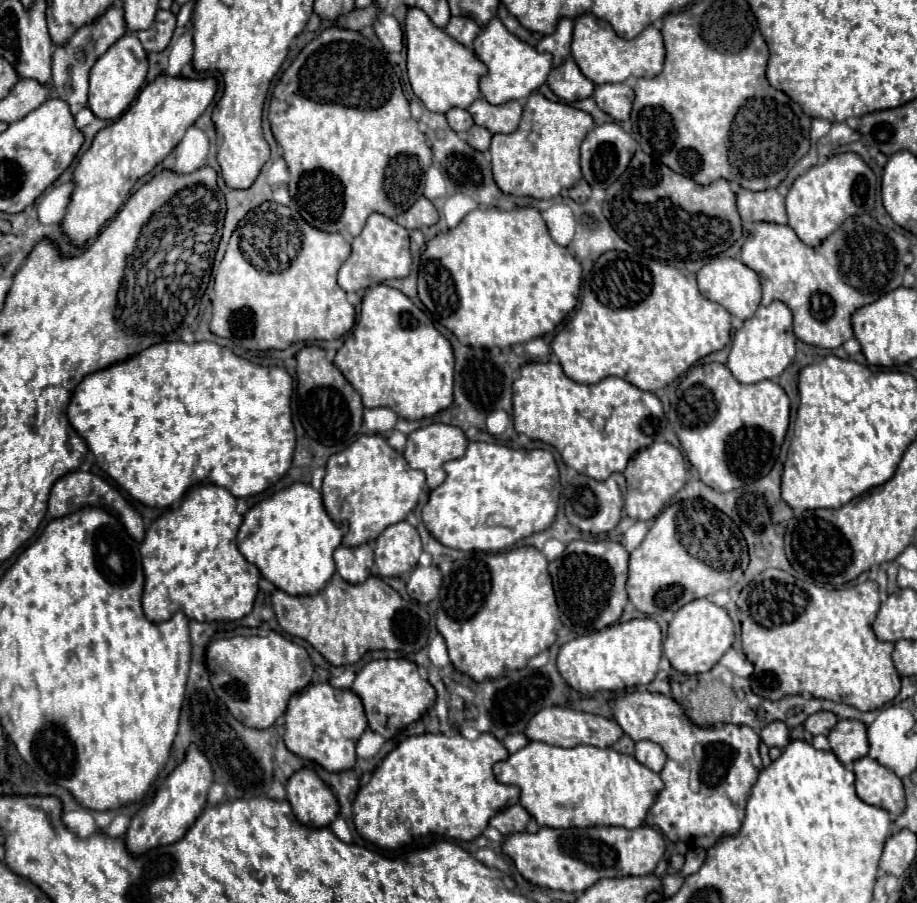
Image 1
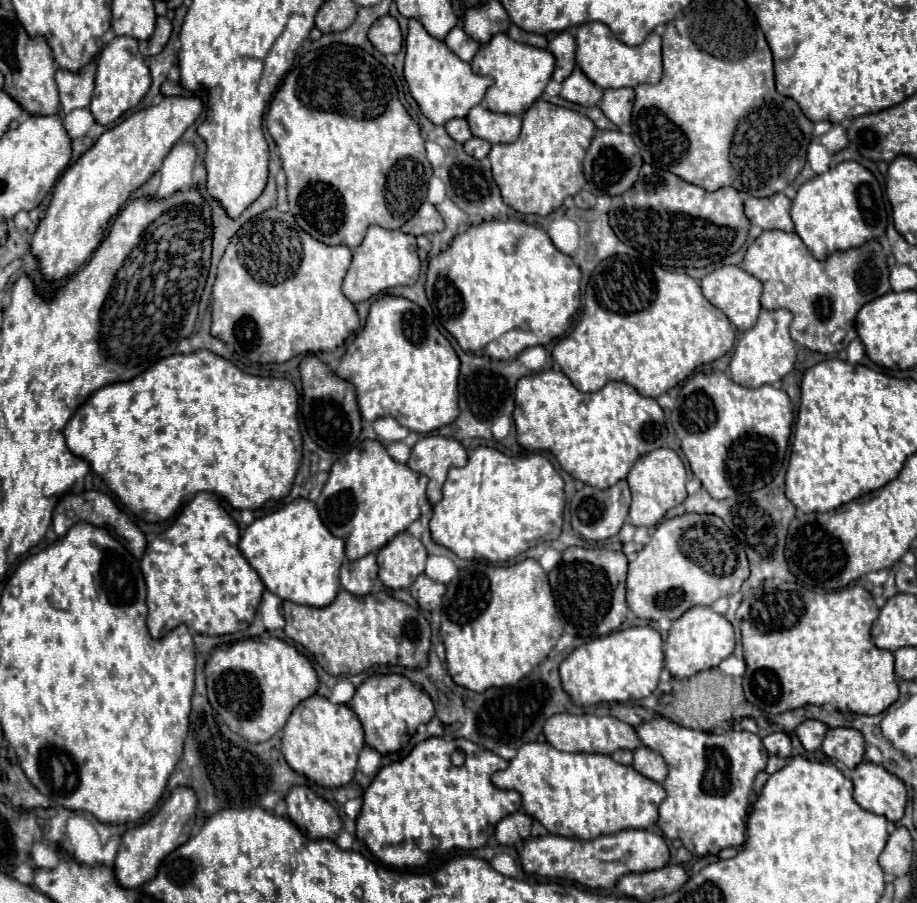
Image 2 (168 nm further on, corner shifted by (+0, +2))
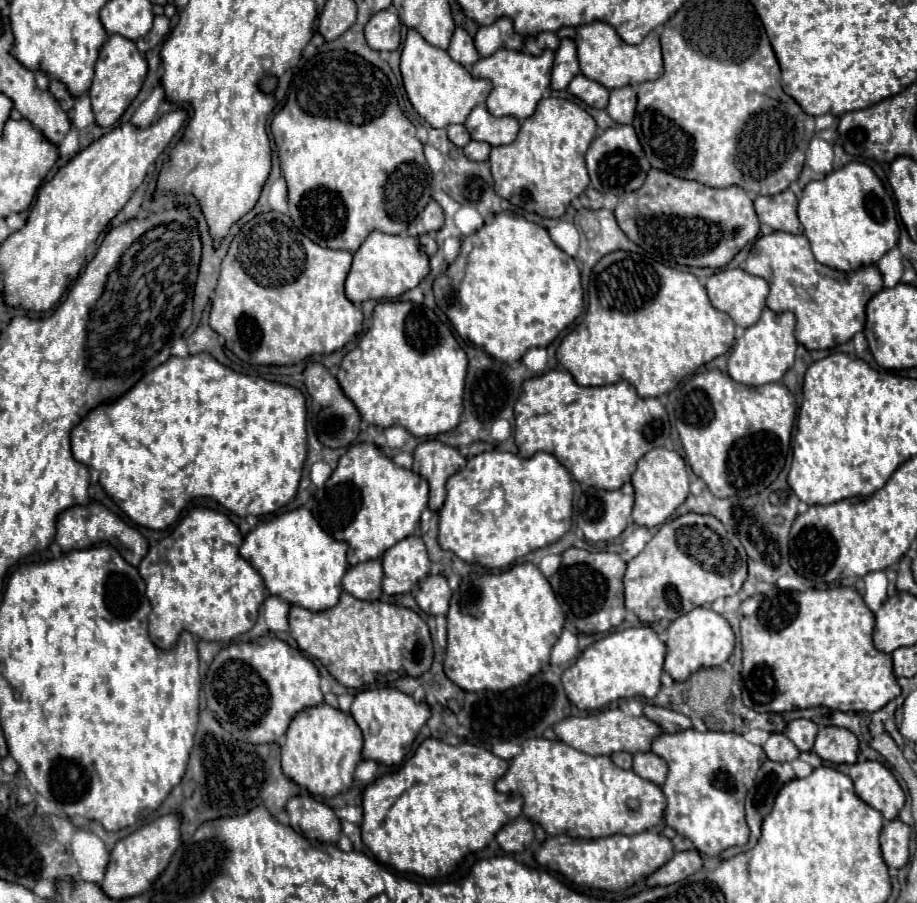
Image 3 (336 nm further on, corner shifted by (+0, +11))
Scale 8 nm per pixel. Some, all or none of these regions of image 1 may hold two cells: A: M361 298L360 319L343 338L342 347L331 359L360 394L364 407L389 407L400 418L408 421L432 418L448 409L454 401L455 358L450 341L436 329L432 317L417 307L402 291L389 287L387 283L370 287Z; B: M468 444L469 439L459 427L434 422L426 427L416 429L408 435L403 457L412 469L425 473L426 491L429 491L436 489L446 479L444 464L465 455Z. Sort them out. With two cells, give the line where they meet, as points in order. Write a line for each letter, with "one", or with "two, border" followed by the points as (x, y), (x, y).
A: one
B: one

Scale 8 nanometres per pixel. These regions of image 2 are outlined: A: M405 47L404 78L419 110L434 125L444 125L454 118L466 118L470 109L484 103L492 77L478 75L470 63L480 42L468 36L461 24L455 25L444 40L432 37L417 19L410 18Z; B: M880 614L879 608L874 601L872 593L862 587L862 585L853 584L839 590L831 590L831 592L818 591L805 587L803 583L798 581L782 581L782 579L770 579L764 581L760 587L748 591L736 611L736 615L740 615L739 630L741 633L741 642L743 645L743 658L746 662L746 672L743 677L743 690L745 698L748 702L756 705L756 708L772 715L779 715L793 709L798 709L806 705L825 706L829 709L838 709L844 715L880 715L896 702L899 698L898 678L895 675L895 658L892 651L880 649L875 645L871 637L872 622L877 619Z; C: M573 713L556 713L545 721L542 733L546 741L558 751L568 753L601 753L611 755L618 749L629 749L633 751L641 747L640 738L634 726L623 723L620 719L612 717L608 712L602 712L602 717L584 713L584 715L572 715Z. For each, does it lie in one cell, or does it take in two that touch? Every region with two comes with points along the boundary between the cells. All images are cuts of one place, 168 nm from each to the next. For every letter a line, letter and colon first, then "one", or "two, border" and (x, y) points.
A: two, border (444, 40), (443, 42), (451, 50), (469, 63)
B: one
C: one

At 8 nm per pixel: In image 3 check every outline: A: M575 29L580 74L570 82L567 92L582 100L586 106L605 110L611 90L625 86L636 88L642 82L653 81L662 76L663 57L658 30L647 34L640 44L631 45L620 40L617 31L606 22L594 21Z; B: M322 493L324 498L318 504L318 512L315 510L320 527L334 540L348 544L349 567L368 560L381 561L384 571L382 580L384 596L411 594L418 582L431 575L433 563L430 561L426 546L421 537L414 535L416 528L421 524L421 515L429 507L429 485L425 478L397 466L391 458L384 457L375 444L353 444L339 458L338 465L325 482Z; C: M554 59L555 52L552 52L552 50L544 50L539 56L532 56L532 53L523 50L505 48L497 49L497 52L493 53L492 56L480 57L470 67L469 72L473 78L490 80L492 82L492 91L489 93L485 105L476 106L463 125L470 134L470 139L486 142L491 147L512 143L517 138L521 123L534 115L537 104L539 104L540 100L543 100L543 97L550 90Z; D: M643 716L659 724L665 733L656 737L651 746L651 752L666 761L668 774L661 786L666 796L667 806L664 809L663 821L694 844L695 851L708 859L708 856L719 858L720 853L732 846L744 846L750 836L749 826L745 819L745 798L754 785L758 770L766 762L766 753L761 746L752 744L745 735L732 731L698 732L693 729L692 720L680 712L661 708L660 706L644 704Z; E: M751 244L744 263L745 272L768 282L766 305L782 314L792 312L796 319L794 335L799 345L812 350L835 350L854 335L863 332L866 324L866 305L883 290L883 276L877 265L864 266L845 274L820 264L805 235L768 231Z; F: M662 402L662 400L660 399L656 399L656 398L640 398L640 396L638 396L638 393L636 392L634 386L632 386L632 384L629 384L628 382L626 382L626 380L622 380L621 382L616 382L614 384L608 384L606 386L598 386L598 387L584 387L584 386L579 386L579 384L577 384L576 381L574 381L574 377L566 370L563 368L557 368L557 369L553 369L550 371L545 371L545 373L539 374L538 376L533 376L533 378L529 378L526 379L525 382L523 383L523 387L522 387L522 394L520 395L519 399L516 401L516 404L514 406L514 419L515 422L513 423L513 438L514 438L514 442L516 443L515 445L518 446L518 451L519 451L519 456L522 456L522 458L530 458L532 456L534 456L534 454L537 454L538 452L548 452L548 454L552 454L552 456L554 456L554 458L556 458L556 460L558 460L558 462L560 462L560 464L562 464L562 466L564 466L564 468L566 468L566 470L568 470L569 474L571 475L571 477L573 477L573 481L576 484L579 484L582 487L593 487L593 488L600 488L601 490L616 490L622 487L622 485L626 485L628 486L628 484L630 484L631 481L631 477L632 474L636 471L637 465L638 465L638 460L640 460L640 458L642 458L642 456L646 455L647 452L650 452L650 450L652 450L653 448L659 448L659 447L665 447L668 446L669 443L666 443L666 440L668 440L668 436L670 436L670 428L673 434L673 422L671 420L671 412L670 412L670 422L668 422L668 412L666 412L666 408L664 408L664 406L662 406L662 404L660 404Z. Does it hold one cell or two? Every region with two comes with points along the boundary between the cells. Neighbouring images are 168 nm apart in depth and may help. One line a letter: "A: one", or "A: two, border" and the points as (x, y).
A: two, border (580, 73), (601, 83), (609, 91)
B: two, border (413, 535), (408, 535), (396, 541), (380, 559)
C: two, border (485, 105), (493, 115), (512, 115), (521, 122)
D: two, border (692, 729), (688, 728), (665, 733)
E: one
F: one

